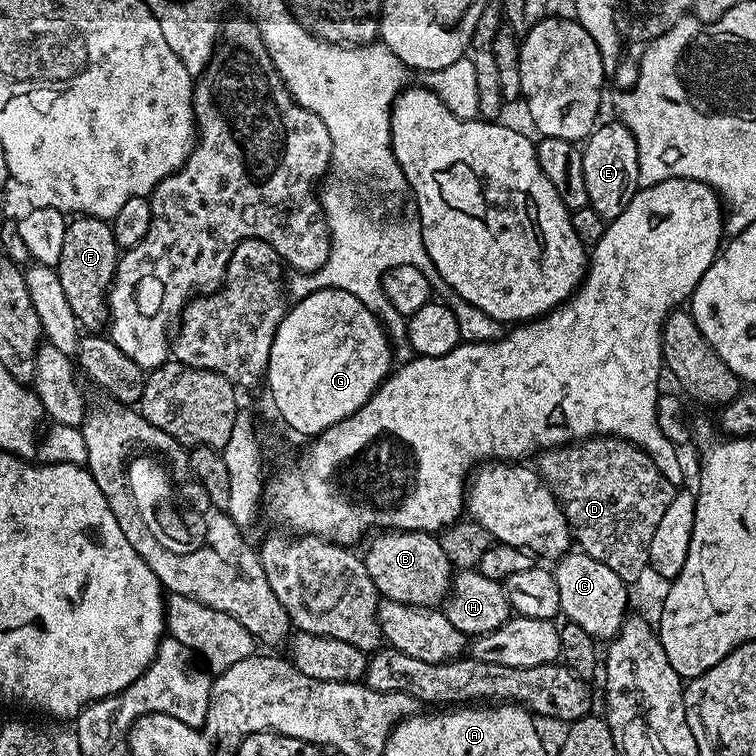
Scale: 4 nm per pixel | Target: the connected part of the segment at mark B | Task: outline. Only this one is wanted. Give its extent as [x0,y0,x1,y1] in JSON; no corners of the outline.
[362,530,454,608]

